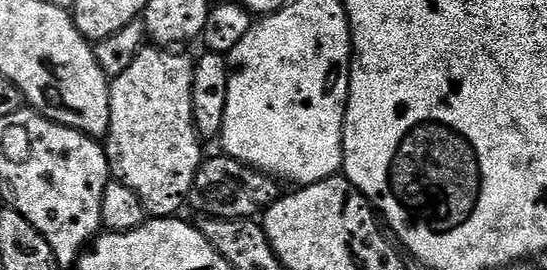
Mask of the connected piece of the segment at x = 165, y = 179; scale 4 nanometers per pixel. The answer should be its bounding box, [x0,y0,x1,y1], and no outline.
[105,46,205,218]

